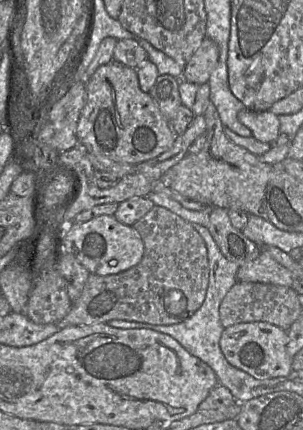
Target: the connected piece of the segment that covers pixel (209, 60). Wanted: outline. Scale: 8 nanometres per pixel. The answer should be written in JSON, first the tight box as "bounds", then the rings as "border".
{"bounds":[181,38,219,85],"border":[[[205,38],[184,67],[181,80],[201,85],[208,83],[219,61],[219,47],[210,38]]]}

